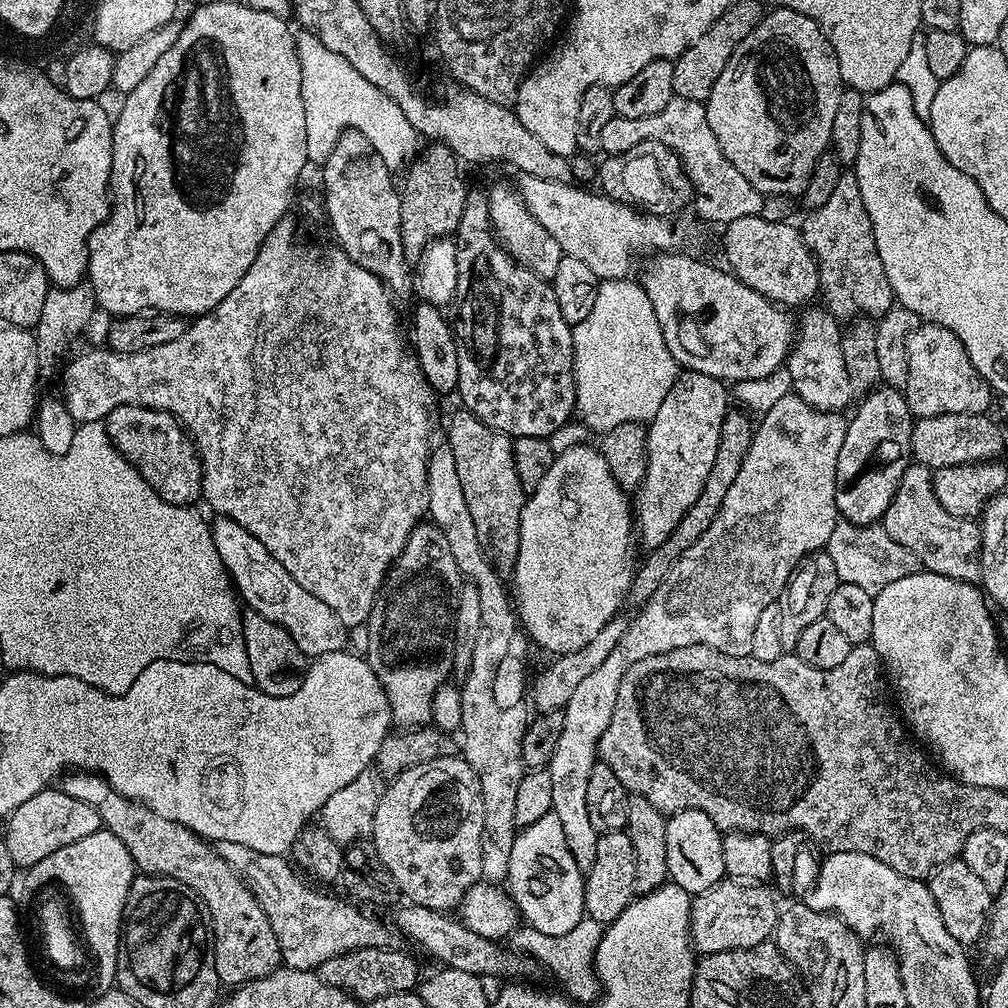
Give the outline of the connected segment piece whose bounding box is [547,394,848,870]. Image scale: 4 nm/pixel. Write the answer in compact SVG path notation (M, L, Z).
M789 394L786 398L774 402L774 406L770 406L770 410L766 410L759 417L759 420L752 433L750 450L746 454L746 458L742 458L742 470L738 470L738 475L735 476L734 483L730 486L730 491L726 494L726 499L722 502L714 522L710 522L710 530L706 530L706 534L702 534L702 538L698 538L698 542L694 542L694 546L690 546L690 550L686 550L686 554L682 554L682 558L678 558L678 562L674 562L674 570L670 570L670 574L666 574L662 586L658 586L658 590L654 590L651 598L642 605L639 609L640 614L636 618L634 616L631 619L626 634L622 634L618 646L614 646L614 650L610 650L610 654L606 657L606 662L602 662L602 666L598 666L598 670L593 670L575 688L570 702L566 702L564 707L562 735L558 738L558 746L554 750L554 758L550 758L547 766L551 783L550 798L552 799L552 812L558 818L558 822L562 822L562 835L566 838L566 846L570 846L570 854L574 856L574 862L578 862L578 866L582 870L594 866L594 850L596 849L596 838L598 835L594 830L594 826L590 826L590 814L586 807L586 785L590 783L590 770L598 762L600 739L602 734L606 734L606 726L610 726L610 714L614 714L614 702L618 702L618 686L622 686L622 678L626 674L626 670L630 670L630 666L634 666L654 654L666 654L670 650L678 650L682 646L694 646L695 644L705 644L707 648L712 648L716 652L730 654L731 656L751 656L750 642L754 639L754 626L758 623L758 617L762 614L762 610L766 610L766 606L779 601L780 594L784 591L786 582L790 578L790 574L798 566L800 559L812 552L821 551L830 538L830 534L833 533L838 521L836 510L838 450L842 450L842 438L846 438L848 420L839 411L823 412L821 409L816 409L795 394Z

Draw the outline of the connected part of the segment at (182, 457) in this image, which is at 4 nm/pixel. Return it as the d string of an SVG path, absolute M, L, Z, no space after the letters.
M127 404L110 410L102 423L116 451L124 455L132 471L142 474L148 486L163 500L187 508L203 497L202 466L196 445L169 412Z

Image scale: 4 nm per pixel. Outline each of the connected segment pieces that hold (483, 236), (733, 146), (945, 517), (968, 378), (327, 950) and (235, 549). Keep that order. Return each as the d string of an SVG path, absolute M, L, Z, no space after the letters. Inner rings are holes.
M469 191L462 218L454 233L458 254L458 290L454 301L456 320L451 321L458 346L456 392L465 409L496 432L518 436L555 437L555 432L576 412L573 325L562 318L558 298L549 281L515 263L492 231L488 192Z
M773 7L738 42L704 104L722 154L764 196L803 197L814 162L829 151L838 98L845 90L834 46L814 18Z
M909 463L884 515L884 530L894 541L912 550L927 571L955 580L979 581L980 525L975 519L954 518L942 507L932 489L932 473L933 469L924 464Z
M921 323L918 330L909 334L906 342L906 358L910 358L910 374L903 388L904 401L913 417L938 414L981 414L989 411L994 393L992 387L974 370L966 346L950 330L937 324Z
M219 840L215 843L216 853L228 864L245 886L257 899L258 905L265 911L266 918L270 922L270 930L273 937L277 939L280 947L281 961L285 968L297 968L307 972L319 970L330 958L341 956L354 950L363 948L391 948L397 947L396 943L401 943L402 937L391 923L383 924L376 916L371 916L371 911L349 902L347 899L339 900L336 896L327 896L319 887L311 888L290 865L284 856L274 854L262 854L262 850L250 850L250 846L241 846L238 842L226 842Z
M218 516L214 519L210 527L219 560L223 562L239 599L245 605L248 603L251 611L262 614L262 618L270 618L270 622L278 622L278 626L286 629L290 638L298 642L298 650L302 650L305 657L342 652L349 647L349 629L342 618L338 618L338 614L326 606L326 602L314 598L310 590L302 590L302 586L290 578L286 566L282 566L282 562L278 562L278 558L274 558L274 554L270 554L270 550L266 550L266 546L262 546L262 542L258 542L250 530L246 530L246 526L240 526L228 517Z

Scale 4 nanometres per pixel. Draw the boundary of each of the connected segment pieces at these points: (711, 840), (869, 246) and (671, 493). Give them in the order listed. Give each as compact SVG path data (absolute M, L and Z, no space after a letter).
M682 810L667 817L666 866L668 879L682 886L686 894L699 894L710 890L725 879L722 842L724 836L720 827L703 810Z
M848 170L841 171L830 199L807 215L802 223L802 235L816 259L823 307L840 322L851 322L859 316L879 318L887 314L894 307L892 287L878 258L874 230L866 214L866 202L862 202L862 190L858 190L856 175Z
M681 371L674 386L670 386L670 394L662 398L658 414L654 414L646 428L646 474L634 493L634 528L645 549L666 542L674 526L682 522L686 510L698 502L710 466L714 466L722 422L729 410L730 392L725 381L710 378L710 374Z

